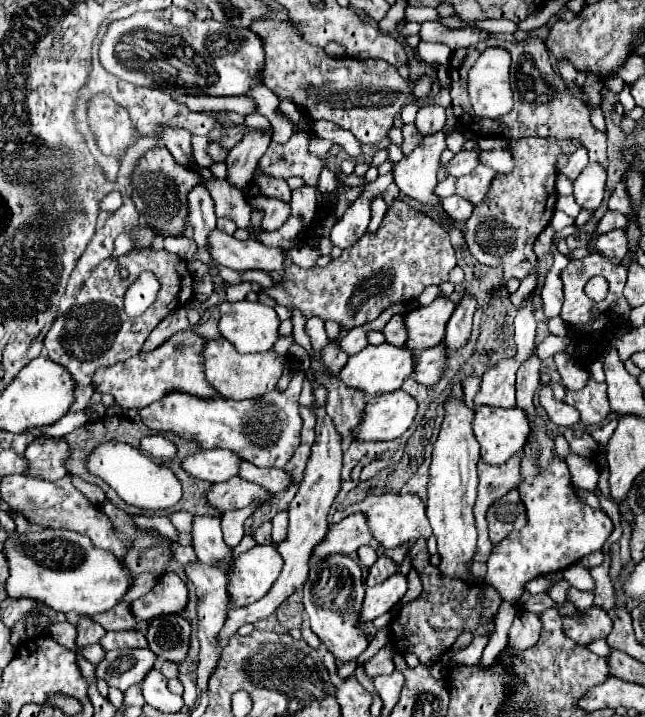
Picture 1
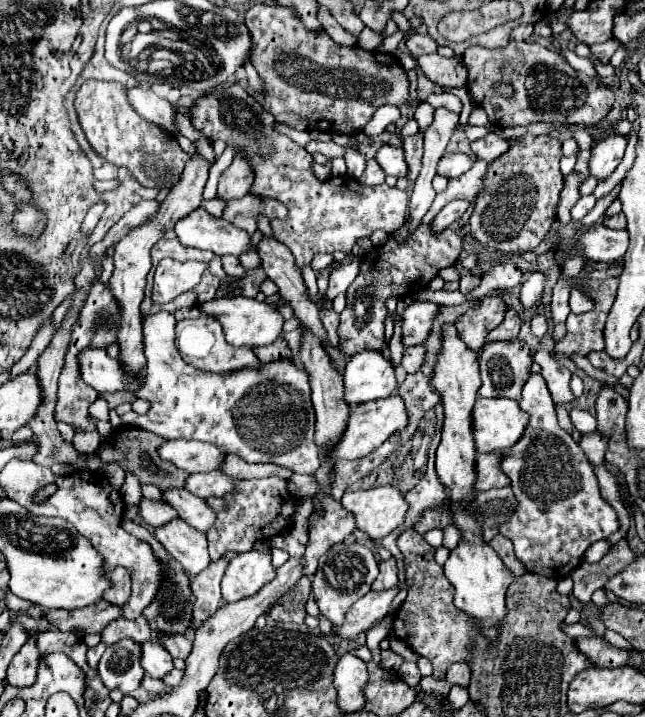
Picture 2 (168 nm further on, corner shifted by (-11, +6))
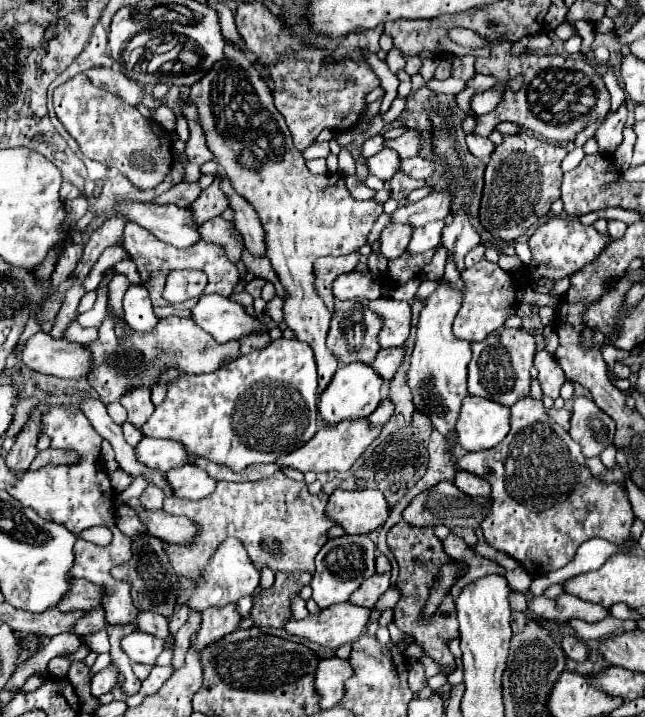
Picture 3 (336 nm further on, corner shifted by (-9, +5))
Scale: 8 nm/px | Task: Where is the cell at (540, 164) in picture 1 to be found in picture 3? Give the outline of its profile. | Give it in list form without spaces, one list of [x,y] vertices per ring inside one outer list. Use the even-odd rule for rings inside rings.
[[[527,133],[519,135],[503,135],[503,143],[495,147],[491,153],[491,161],[487,163],[485,169],[485,187],[483,187],[483,197],[481,197],[481,207],[479,207],[479,219],[481,225],[491,233],[491,237],[497,243],[513,243],[517,241],[527,229],[537,225],[551,209],[551,203],[560,198],[560,188],[563,179],[561,171],[561,161],[567,155],[565,147],[553,145],[549,141],[537,139]]]

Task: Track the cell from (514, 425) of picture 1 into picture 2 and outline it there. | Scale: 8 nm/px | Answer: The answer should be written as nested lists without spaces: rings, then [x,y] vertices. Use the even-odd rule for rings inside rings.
[[[477,398],[473,406],[473,438],[475,438],[475,450],[479,454],[489,452],[507,452],[523,434],[527,428],[529,416],[519,408],[517,400],[507,398]]]

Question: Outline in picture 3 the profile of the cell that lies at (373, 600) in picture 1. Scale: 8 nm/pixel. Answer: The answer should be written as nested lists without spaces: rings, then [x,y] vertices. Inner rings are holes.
[[[351,601],[327,607],[319,615],[307,615],[301,621],[291,619],[285,629],[291,635],[307,637],[323,647],[337,649],[345,643],[353,643],[365,633],[371,609],[355,605]]]

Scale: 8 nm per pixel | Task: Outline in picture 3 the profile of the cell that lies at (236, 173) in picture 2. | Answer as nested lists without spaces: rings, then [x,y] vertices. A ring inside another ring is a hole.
[[[217,177],[205,191],[201,191],[199,199],[193,201],[193,205],[191,205],[191,211],[193,211],[193,217],[197,219],[197,223],[205,223],[205,221],[221,215],[225,209],[229,209],[229,195],[223,193],[221,179],[217,179]]]

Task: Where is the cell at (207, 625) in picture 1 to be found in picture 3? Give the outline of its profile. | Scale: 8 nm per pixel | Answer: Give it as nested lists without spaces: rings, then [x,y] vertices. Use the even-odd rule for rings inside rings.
[[[137,509],[147,531],[169,545],[191,545],[199,533],[197,523],[187,517],[175,517],[165,511],[145,511]]]

